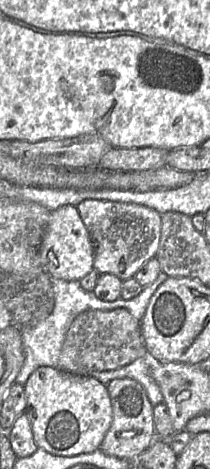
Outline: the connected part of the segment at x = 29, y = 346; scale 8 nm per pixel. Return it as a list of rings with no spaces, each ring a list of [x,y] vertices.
[[[162,271],[158,275],[157,279],[152,284],[143,287],[141,293],[136,297],[129,300],[125,300],[120,297],[115,301],[100,300],[93,291],[86,291],[83,289],[80,281],[67,281],[64,279],[52,278],[55,302],[53,311],[47,318],[40,321],[35,326],[24,327],[21,329],[25,359],[16,378],[16,383],[24,385],[32,372],[40,366],[58,367],[59,357],[66,333],[78,314],[86,310],[109,311],[116,308],[124,308],[135,318],[141,320],[146,312],[151,297],[168,277],[169,276]]]

